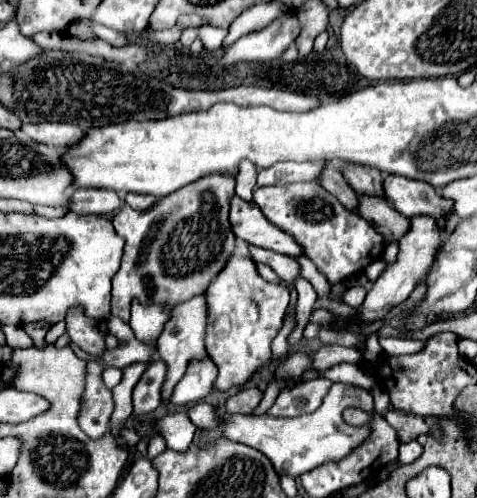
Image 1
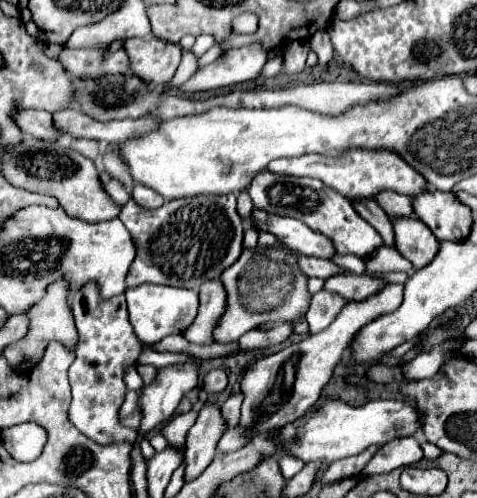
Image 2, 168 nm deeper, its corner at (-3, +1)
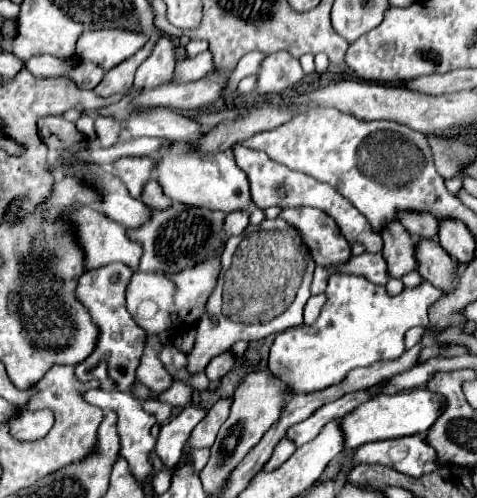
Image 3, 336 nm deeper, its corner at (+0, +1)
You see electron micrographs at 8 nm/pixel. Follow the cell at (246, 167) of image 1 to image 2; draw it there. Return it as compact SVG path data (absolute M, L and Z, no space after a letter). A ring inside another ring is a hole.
M242 190L242 192L238 194L238 214L242 216L242 220L248 220L252 208L254 208L254 206L252 206L250 196L248 196L248 190Z

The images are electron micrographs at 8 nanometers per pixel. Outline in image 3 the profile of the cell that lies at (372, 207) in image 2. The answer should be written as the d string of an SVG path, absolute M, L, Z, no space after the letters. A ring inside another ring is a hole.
M391 222L383 232L385 240L383 256L389 264L389 274L391 278L401 278L413 270L417 270L417 260L415 260L415 240L411 234L401 226L399 222Z

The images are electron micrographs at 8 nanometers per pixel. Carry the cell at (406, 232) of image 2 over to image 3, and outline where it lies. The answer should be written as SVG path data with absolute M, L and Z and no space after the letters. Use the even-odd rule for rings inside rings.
M421 240L417 244L417 272L439 290L453 290L457 280L457 262L441 248L437 240Z

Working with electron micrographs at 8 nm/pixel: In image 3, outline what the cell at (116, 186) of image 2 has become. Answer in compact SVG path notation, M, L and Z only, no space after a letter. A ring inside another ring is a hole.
M129 156L129 158L119 158L113 166L117 170L117 176L129 188L129 194L133 194L133 198L139 198L141 190L145 188L145 182L151 178L157 166L157 160L149 156Z

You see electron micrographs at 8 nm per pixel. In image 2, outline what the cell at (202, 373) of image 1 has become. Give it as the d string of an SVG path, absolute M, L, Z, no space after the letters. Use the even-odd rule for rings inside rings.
M206 404L194 424L194 440L186 440L186 476L190 482L200 476L216 456L216 444L228 430L218 404Z

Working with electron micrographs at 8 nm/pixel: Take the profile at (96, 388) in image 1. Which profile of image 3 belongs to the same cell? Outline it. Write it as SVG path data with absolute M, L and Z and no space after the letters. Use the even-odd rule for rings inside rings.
M117 262L113 266L101 266L97 270L87 270L79 278L77 286L77 298L81 304L85 304L99 326L99 342L95 352L75 366L75 376L83 382L99 380L103 390L129 390L135 382L135 370L139 366L143 346L145 346L145 330L133 322L133 316L125 308L125 290L129 284L129 278L133 276L133 270L125 266L123 262Z

